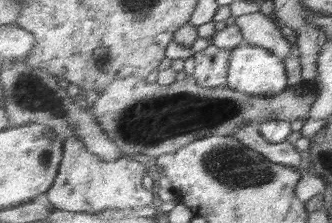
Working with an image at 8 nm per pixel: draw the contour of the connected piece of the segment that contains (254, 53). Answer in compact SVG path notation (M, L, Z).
M244 44L233 49L229 86L255 96L283 94L290 86L287 63L270 48Z

